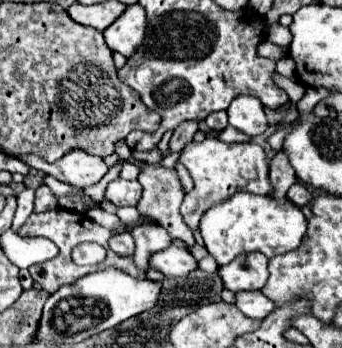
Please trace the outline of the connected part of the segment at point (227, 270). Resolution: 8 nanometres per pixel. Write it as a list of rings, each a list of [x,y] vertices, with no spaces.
[[[248,252],[236,256],[230,264],[220,266],[224,288],[232,292],[260,290],[268,278],[268,258],[262,252]]]

